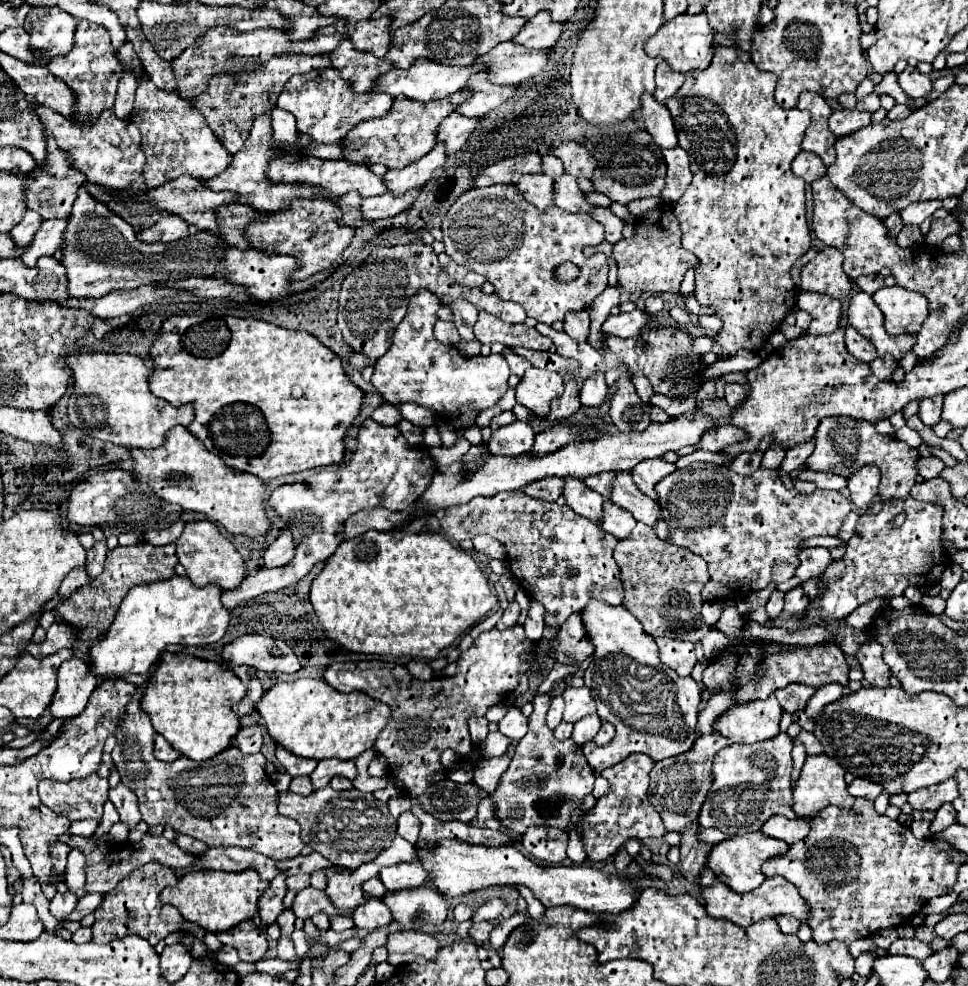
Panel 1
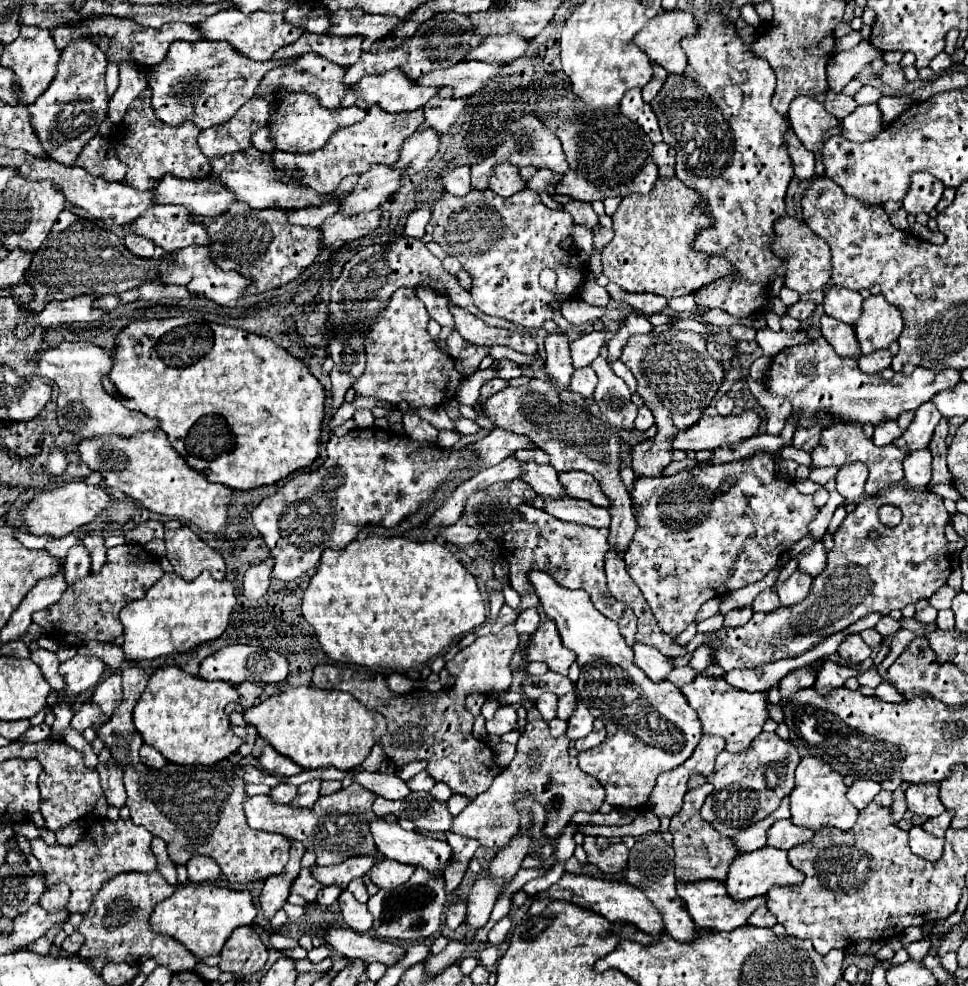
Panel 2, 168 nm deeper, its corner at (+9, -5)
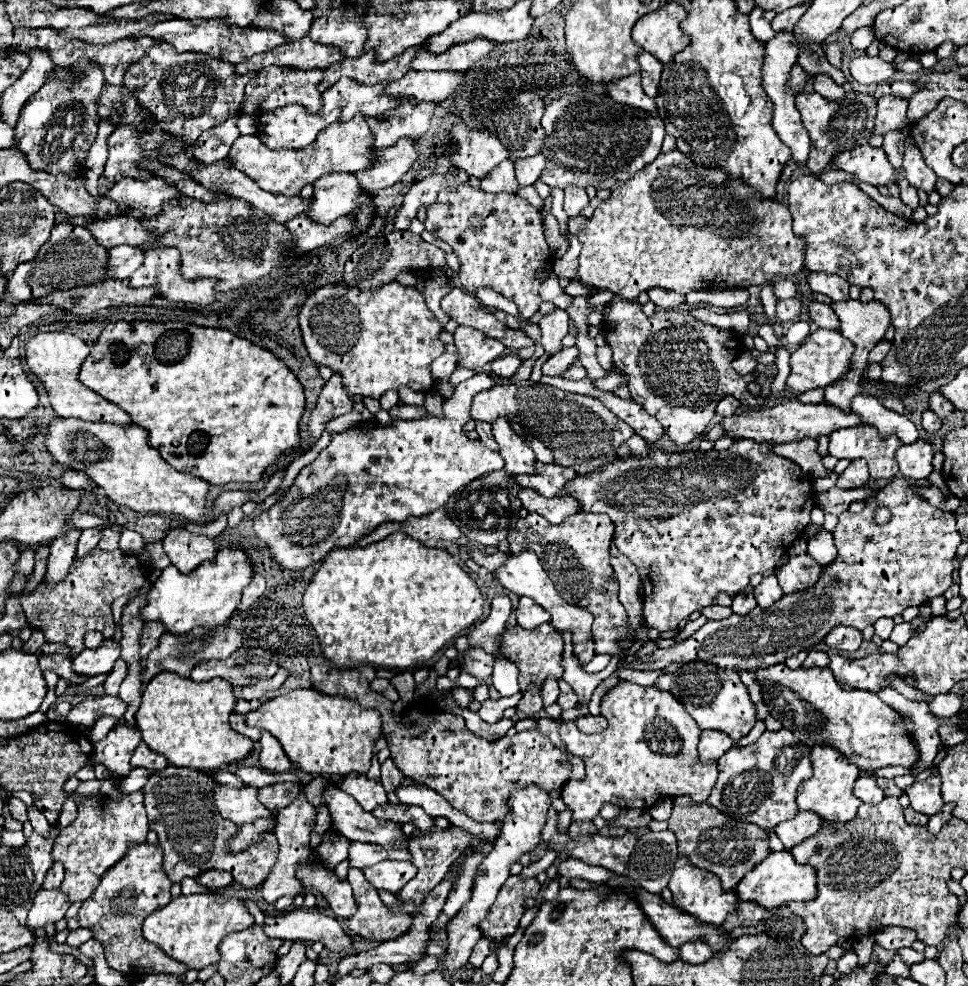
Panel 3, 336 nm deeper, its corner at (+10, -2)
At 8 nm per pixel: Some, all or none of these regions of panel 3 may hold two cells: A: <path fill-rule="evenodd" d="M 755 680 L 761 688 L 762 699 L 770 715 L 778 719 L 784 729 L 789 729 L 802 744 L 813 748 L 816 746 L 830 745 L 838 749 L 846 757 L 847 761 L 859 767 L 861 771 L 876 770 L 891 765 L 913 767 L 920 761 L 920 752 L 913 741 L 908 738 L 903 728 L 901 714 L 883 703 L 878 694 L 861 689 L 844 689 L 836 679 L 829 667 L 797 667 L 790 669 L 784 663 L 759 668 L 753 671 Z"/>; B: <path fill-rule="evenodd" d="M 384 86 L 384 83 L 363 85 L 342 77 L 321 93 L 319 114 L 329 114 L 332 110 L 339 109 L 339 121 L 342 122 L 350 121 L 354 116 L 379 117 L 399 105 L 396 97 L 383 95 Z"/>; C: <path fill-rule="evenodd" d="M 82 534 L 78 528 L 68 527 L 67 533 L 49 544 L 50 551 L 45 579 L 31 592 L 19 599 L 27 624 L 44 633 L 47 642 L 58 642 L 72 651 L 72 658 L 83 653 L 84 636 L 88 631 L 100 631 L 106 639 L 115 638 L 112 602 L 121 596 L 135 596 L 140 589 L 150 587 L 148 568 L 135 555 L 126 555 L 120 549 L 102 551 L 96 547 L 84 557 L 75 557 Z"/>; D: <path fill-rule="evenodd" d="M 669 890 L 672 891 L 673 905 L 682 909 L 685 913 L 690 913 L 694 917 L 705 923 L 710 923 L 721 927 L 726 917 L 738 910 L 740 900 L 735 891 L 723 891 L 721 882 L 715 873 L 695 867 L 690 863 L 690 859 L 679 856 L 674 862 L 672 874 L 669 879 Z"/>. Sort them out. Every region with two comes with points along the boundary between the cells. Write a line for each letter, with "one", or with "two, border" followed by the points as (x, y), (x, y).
A: one
B: one
C: two, border (75, 557), (71, 561), (67, 573), (59, 581), (49, 584), (44, 579)
D: one

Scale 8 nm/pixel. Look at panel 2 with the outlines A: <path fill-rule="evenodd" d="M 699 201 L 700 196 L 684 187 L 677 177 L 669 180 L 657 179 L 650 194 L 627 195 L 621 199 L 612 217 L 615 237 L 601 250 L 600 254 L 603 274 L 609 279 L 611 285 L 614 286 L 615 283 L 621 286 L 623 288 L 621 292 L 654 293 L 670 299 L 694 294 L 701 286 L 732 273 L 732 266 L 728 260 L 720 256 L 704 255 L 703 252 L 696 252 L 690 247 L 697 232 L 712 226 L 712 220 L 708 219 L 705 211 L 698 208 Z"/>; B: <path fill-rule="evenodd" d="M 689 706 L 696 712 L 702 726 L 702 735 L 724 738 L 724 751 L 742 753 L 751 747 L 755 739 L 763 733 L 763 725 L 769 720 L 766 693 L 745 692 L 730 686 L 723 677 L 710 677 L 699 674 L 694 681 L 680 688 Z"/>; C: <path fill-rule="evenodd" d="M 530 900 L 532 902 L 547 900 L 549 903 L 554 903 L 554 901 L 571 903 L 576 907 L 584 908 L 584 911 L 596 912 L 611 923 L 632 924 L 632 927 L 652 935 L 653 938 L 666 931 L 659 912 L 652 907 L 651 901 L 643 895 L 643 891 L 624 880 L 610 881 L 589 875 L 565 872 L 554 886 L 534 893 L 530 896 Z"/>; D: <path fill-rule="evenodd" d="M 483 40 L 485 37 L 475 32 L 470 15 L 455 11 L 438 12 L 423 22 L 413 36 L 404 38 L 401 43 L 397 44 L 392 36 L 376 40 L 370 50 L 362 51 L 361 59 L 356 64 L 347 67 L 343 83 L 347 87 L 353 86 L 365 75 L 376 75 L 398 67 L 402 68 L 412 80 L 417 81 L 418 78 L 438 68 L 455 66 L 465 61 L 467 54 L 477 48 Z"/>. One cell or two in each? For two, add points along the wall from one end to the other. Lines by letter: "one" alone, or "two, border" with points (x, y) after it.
A: one
B: one
C: one
D: one

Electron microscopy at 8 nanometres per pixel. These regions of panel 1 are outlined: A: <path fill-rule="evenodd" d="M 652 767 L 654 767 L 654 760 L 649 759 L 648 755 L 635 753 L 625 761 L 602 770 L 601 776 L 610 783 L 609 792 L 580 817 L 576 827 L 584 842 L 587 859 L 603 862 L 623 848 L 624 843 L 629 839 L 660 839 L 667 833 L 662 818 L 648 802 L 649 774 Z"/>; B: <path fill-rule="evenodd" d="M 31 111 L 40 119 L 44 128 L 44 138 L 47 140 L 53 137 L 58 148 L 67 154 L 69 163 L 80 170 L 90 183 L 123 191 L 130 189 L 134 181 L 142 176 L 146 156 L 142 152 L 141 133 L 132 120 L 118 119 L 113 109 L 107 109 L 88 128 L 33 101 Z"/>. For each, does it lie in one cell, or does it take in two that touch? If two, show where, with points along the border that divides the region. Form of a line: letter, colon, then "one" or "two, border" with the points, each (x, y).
A: one
B: one

